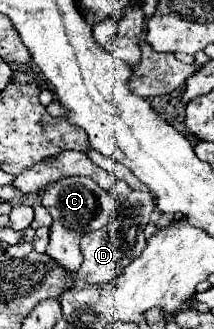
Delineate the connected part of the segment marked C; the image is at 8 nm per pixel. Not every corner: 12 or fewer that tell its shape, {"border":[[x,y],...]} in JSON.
{"border":[[87,176],[49,186],[41,204],[53,216],[47,254],[69,272],[79,242],[117,212]]}

